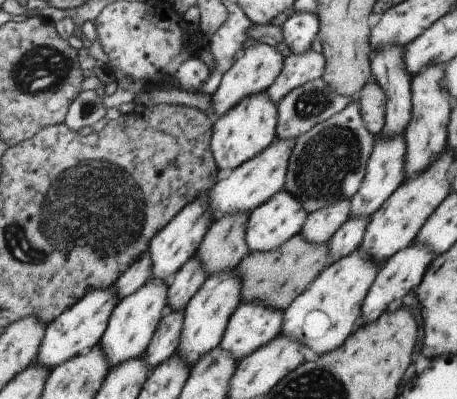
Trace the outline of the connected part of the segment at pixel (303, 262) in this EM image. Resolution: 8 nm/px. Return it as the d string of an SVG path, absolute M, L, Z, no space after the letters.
M300 233L293 234L272 251L249 251L234 270L241 278L241 300L254 301L283 311L328 265L329 246L308 242Z

